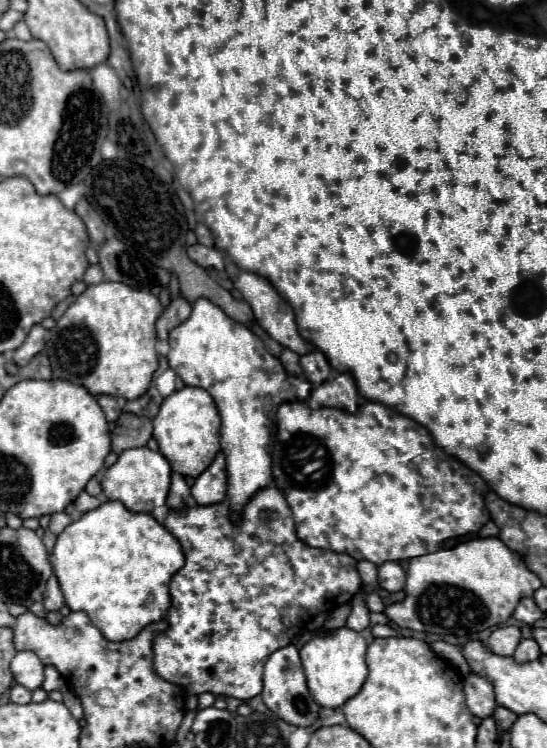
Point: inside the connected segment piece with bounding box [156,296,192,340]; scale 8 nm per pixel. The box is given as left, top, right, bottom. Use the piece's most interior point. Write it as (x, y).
(178, 310)

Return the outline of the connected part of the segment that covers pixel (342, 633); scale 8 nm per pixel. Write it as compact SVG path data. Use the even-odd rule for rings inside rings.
M346 626L336 630L334 628L318 630L300 648L300 658L302 658L302 666L312 698L324 708L340 708L348 698L358 694L368 674L364 656L366 656L366 640L358 632Z

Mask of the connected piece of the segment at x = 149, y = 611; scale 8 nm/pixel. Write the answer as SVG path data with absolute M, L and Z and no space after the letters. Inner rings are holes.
M104 502L104 504L98 506L96 510L84 512L80 520L72 522L70 526L66 526L64 532L58 536L52 556L54 556L52 568L54 568L54 574L56 574L58 582L60 582L60 588L62 588L62 592L64 592L64 600L66 600L68 608L74 610L74 612L76 612L76 610L84 610L84 612L90 616L90 620L94 622L94 626L98 626L98 630L100 630L108 640L112 640L112 642L130 640L130 638L134 638L144 626L148 626L150 622L158 622L158 620L162 620L162 618L166 616L166 612L168 612L168 608L170 608L170 590L168 590L170 578L184 566L184 554L182 554L180 542L178 542L160 522L156 522L154 516L144 514L144 512L142 512L142 514L134 514L134 512L126 510L126 506L122 506L122 502Z

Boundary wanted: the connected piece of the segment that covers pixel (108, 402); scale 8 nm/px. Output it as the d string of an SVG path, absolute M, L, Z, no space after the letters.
M102 394L102 396L98 396L98 404L102 406L102 410L104 410L104 414L106 414L106 418L108 418L110 422L118 420L118 416L122 414L122 410L118 408L118 404L116 404L116 398L114 398L114 396Z

